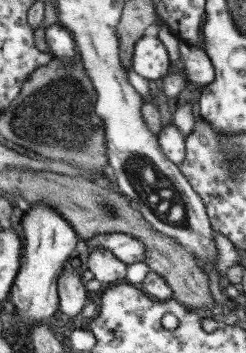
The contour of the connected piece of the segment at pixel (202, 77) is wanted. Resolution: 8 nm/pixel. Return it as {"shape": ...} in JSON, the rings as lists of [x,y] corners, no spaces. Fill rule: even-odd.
{"shape":[[[179,41],[178,52],[179,57],[182,59],[179,66],[182,68],[182,71],[184,71],[184,77],[186,77],[187,82],[196,84],[196,86],[200,89],[202,86],[207,85],[210,81],[213,81],[214,69],[204,50],[197,48],[194,45],[187,45]]]}

